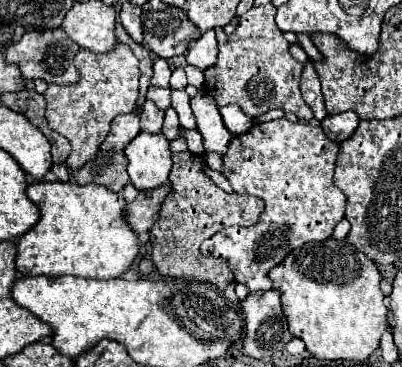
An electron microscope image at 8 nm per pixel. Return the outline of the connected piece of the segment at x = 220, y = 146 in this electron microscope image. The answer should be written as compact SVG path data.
M199 92L191 100L191 110L197 120L197 130L203 136L203 144L207 152L217 152L223 156L229 148L233 134L225 128L219 108L213 104L213 98L207 92Z

